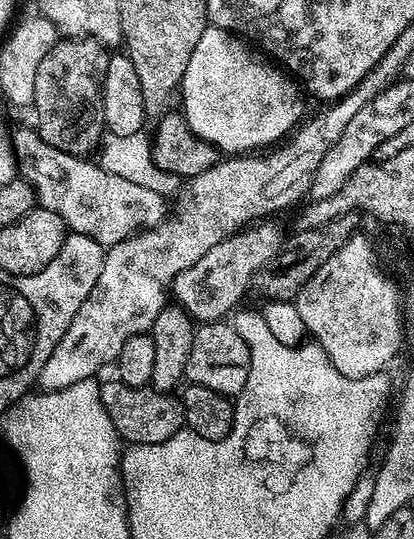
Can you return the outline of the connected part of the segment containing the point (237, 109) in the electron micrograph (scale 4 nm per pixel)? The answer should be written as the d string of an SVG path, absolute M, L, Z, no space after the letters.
M210 26L203 30L203 38L199 38L195 54L191 54L191 62L187 62L187 74L183 74L179 89L179 100L181 96L182 104L180 107L183 109L185 120L189 123L189 129L200 140L216 148L218 153L253 154L258 150L268 149L284 141L302 123L306 115L305 104L301 101L303 92L298 81L282 71L276 63L260 58L265 59L244 39L238 38L226 28Z

